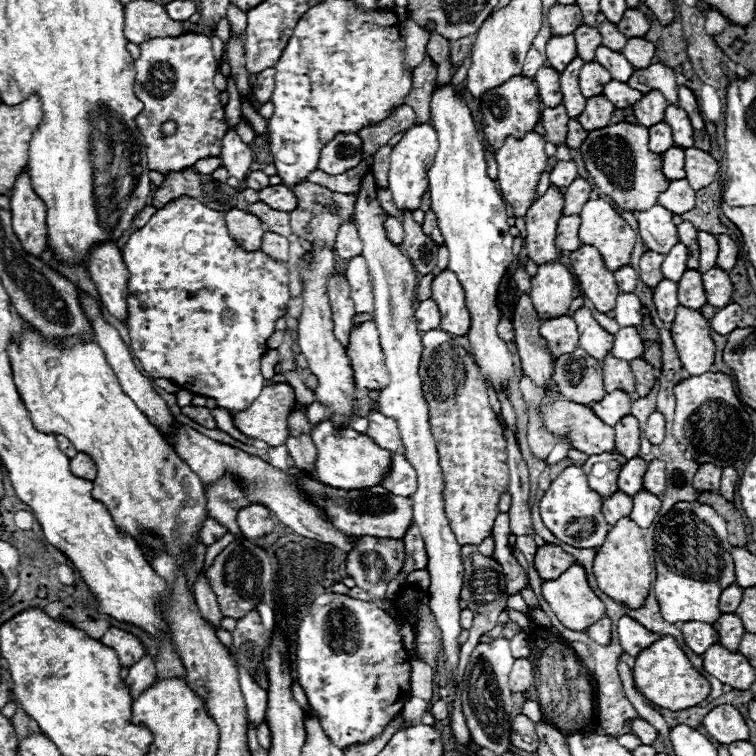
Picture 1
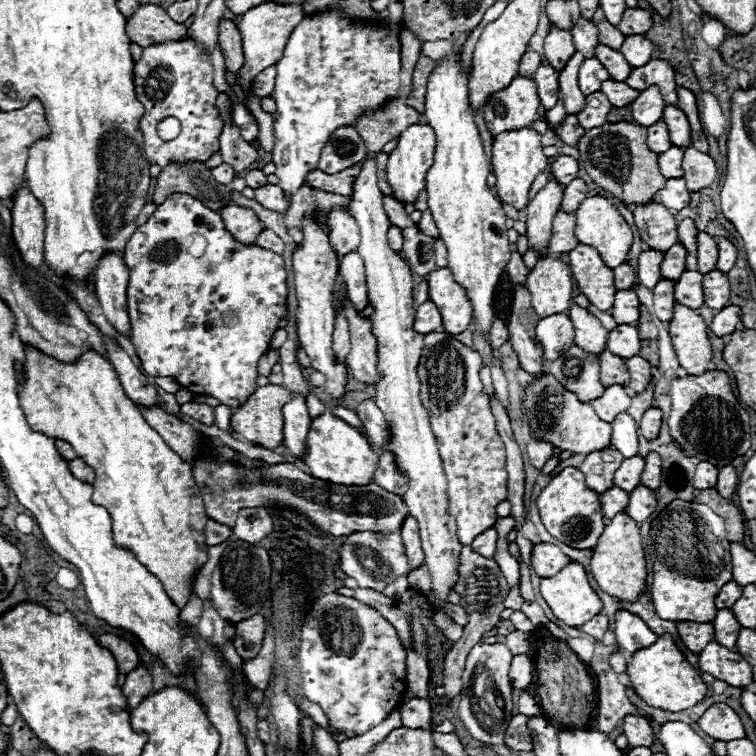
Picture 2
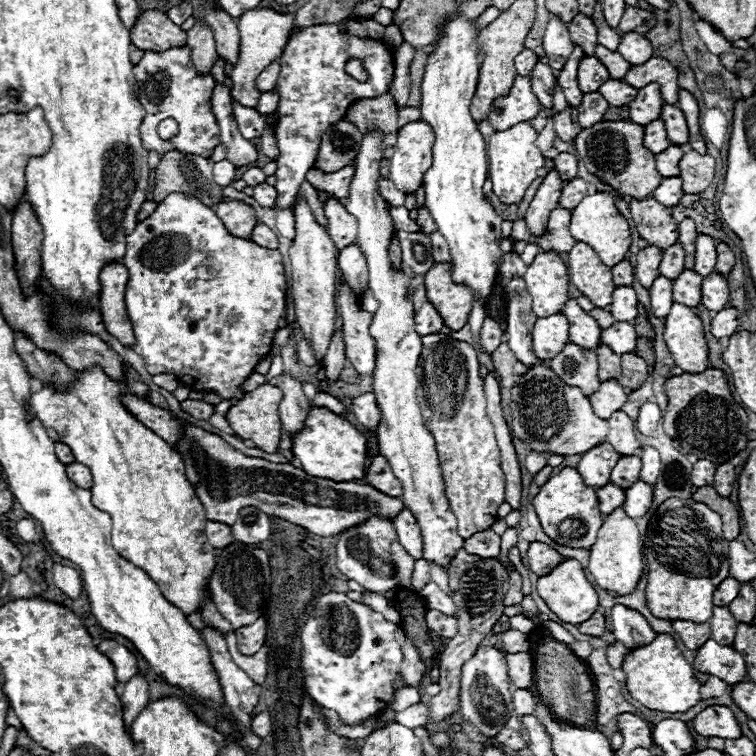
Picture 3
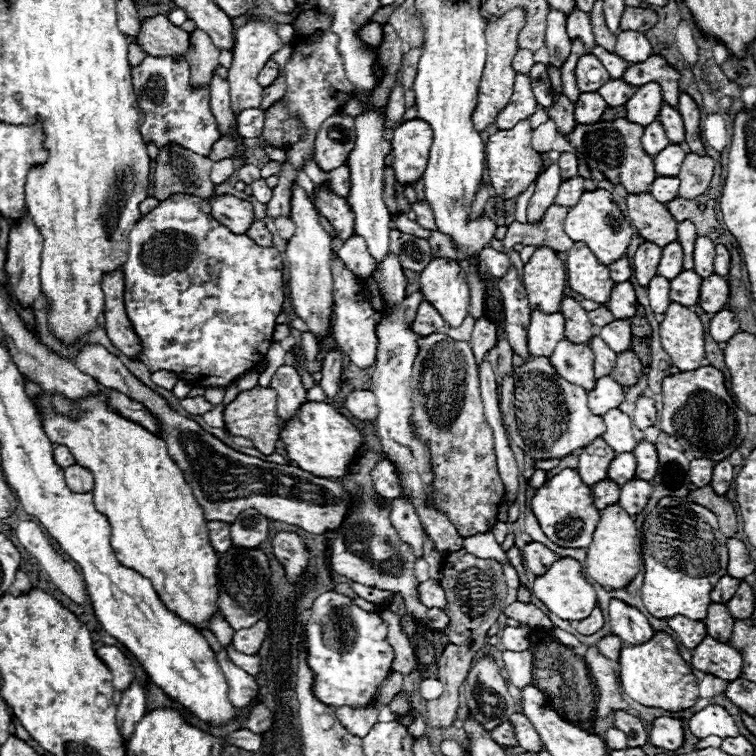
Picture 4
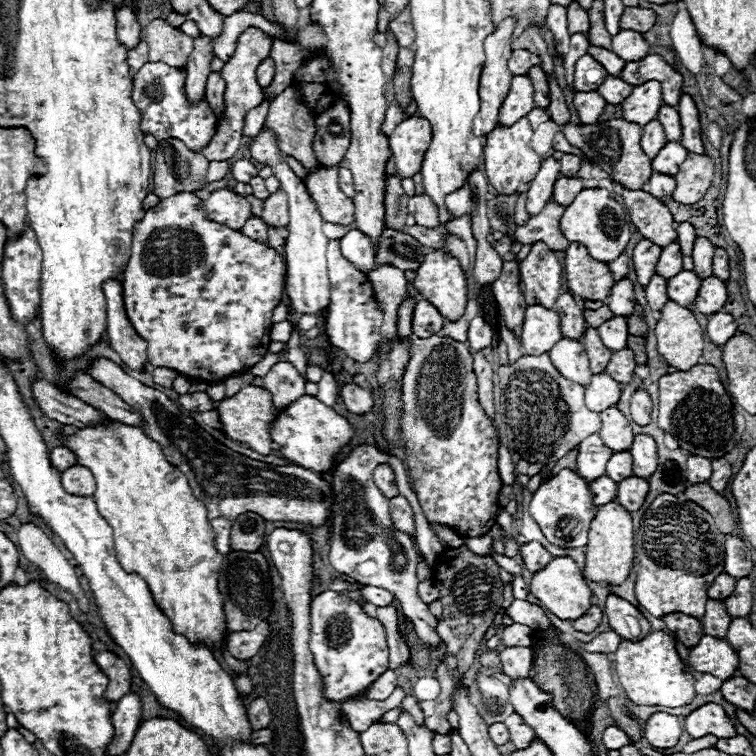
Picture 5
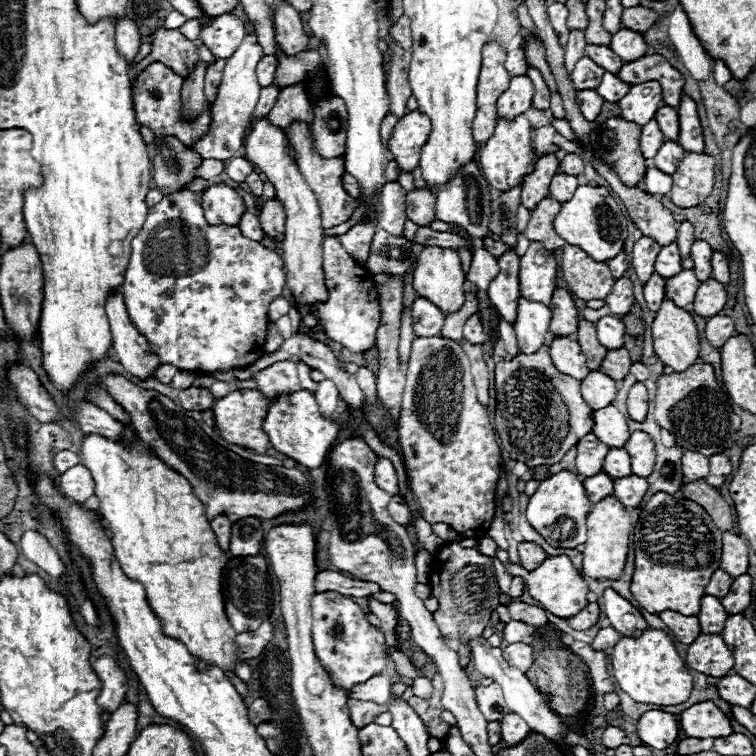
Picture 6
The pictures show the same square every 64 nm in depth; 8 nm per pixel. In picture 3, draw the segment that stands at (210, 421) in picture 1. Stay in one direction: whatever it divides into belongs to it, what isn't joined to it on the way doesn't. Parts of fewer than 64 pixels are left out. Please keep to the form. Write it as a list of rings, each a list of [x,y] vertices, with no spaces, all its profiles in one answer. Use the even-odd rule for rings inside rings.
[[[184,400],[182,410],[194,418],[200,418],[200,420],[208,420],[214,414],[214,406],[206,404],[202,400]]]

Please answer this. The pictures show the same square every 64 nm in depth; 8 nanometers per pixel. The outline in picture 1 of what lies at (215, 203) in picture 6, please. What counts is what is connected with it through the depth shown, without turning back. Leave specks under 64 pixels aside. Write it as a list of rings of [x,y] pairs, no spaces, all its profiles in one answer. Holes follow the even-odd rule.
[[[232,208],[226,212],[226,226],[230,236],[244,248],[244,250],[260,250],[264,224],[250,212]]]

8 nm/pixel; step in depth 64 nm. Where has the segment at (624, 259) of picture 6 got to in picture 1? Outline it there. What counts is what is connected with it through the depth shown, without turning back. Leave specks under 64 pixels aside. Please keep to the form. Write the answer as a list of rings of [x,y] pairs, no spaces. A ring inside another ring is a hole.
[[[624,266],[624,268],[616,270],[614,278],[616,278],[616,284],[618,284],[620,292],[634,292],[636,282],[638,282],[638,274],[632,266]]]

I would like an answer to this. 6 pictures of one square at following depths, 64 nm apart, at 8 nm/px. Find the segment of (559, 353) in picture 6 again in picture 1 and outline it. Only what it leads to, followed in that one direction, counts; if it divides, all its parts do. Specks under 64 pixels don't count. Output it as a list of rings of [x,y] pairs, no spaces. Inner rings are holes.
[[[582,348],[554,360],[554,382],[558,390],[578,404],[590,404],[604,398],[602,364]]]

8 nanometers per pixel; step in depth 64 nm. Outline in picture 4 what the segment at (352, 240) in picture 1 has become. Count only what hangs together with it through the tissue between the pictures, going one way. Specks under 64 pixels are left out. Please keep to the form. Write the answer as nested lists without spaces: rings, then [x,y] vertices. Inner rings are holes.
[[[328,184],[314,188],[314,204],[318,212],[336,228],[342,242],[354,234],[354,212],[350,210],[348,200],[332,192]]]

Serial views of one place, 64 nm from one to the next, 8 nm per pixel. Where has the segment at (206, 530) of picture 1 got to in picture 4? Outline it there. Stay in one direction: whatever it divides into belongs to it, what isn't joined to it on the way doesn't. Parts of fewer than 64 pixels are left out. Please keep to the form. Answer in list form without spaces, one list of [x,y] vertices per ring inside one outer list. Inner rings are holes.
[[[210,520],[208,522],[208,530],[210,530],[210,544],[216,552],[226,552],[232,546],[230,540],[230,524],[224,524],[220,520]]]

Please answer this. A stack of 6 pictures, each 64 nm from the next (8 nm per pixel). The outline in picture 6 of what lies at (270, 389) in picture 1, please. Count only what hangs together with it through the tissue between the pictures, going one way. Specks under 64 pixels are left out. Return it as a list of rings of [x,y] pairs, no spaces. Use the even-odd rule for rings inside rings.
[[[234,390],[234,392],[226,394],[224,398],[216,400],[216,404],[212,408],[214,422],[216,422],[214,428],[226,442],[266,454],[266,450],[270,448],[270,440],[268,440],[266,432],[262,430],[266,410],[268,410],[268,400],[258,390]]]

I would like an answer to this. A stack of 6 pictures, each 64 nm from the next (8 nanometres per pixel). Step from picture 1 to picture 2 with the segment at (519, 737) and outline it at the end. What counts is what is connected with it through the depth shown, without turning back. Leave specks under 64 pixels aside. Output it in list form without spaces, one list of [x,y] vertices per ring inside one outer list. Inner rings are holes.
[[[516,714],[512,720],[510,720],[510,736],[504,738],[506,746],[510,746],[512,750],[526,750],[530,752],[532,750],[532,738],[530,738],[530,732],[526,728],[526,722],[528,722],[528,716],[524,714]]]

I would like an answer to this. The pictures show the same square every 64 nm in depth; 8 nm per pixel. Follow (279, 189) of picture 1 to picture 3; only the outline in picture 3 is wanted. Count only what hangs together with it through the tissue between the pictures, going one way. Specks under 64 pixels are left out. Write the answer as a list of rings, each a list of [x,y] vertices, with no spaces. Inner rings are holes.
[[[266,182],[264,184],[256,184],[254,186],[254,200],[264,208],[272,208],[274,202],[276,202],[276,188],[268,186]]]

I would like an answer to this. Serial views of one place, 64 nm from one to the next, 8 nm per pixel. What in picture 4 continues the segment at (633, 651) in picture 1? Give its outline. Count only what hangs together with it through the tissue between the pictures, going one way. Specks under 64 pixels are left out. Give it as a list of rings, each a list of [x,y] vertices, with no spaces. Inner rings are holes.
[[[616,598],[610,600],[608,616],[610,616],[612,634],[616,634],[628,646],[642,644],[654,636],[654,630],[648,624],[646,616],[622,600],[616,600]]]

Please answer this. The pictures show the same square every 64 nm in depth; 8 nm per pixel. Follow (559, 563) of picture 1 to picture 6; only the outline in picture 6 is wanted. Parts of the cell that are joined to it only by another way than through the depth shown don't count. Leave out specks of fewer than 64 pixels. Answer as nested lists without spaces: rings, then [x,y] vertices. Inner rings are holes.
[[[520,542],[518,544],[518,554],[520,554],[522,568],[526,568],[528,572],[536,570],[548,558],[548,554],[536,542]]]

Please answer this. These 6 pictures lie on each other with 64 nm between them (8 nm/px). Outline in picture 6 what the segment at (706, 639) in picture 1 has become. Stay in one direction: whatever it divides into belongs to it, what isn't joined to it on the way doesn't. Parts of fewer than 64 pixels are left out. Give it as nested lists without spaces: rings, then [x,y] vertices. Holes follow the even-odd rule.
[[[660,612],[660,620],[668,626],[670,634],[682,644],[692,644],[700,634],[700,622],[696,616],[684,616],[680,612]]]

